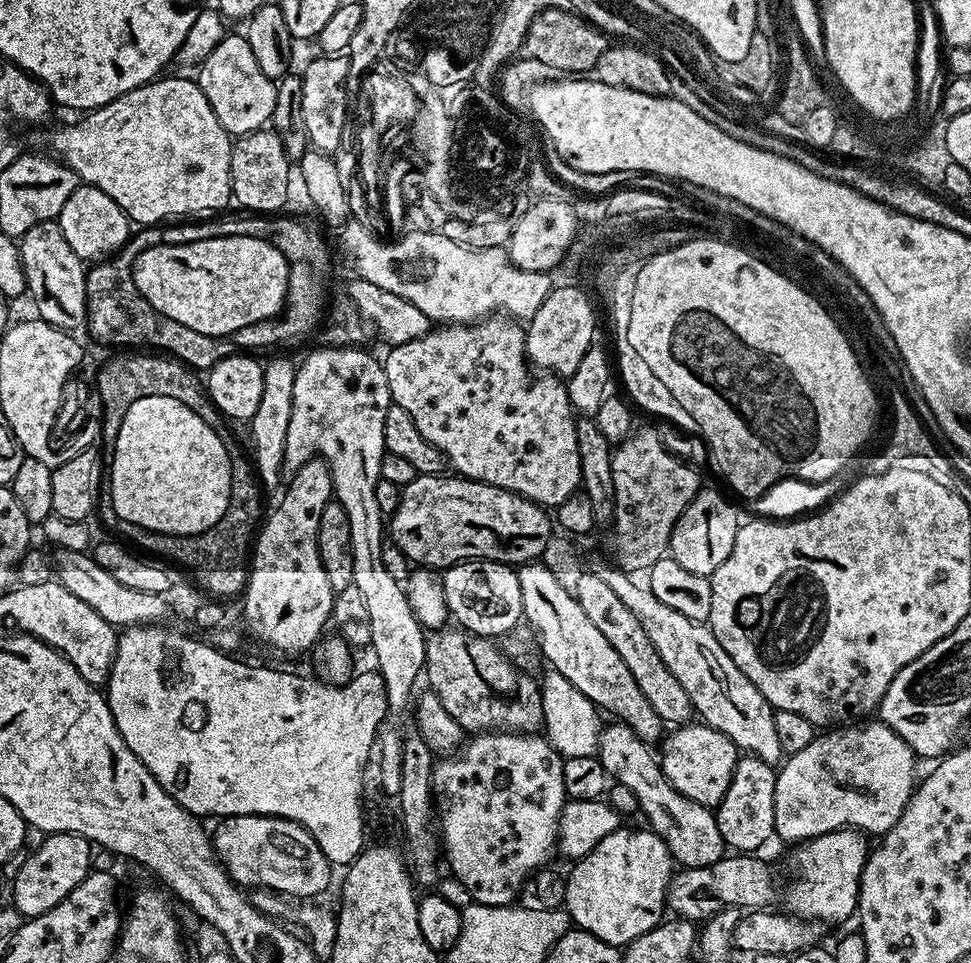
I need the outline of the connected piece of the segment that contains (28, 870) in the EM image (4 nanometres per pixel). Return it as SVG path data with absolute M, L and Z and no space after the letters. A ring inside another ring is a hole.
M54 832L43 837L44 840L36 849L32 848L28 853L28 861L23 863L16 877L10 880L12 886L12 900L21 917L31 918L46 914L74 886L78 886L89 874L92 864L93 845L85 838L73 832Z

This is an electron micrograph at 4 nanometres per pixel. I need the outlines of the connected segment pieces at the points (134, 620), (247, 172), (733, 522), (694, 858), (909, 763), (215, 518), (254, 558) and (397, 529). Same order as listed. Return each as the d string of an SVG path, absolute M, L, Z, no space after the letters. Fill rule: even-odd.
M55 549L51 553L50 559L54 565L55 579L60 581L70 594L74 594L86 606L94 610L94 614L99 614L101 618L106 618L113 628L123 630L134 628L141 624L160 624L163 616L168 612L168 604L161 594L146 594L146 590L133 590L131 586L126 586L118 582L108 570L102 570L98 566L95 555L78 550Z
M262 127L239 137L233 143L230 154L232 200L252 214L279 213L283 209L280 207L288 200L288 179L294 176L293 169L291 172L288 166L290 159L277 131Z
M707 488L697 492L686 510L682 510L672 531L668 552L674 562L678 562L686 570L711 578L714 570L718 570L718 566L722 566L722 562L730 558L730 550L734 550L734 538L738 538L742 517L722 493Z
M619 722L605 723L600 730L596 755L615 783L634 790L640 803L639 811L648 819L647 827L660 836L672 854L677 865L685 868L710 866L724 859L726 845L718 830L715 811L690 798L686 798L666 778L660 769L657 753L651 752L649 745L630 726Z
M853 722L821 731L812 739L810 746L802 746L802 750L791 753L779 765L774 786L774 816L779 839L791 842L812 840L839 828L883 834L892 829L894 822L898 822L918 783L918 757L898 734L894 734L894 730L890 730L890 726L883 722L868 723L872 722Z
M157 396L138 398L138 402L134 402L134 406L130 406L130 410L126 410L126 418L122 418L119 428L116 429L116 449L110 457L110 463L112 463L112 468L110 464L110 479L113 510L118 514L118 518L122 518L126 522L134 522L146 530L154 530L162 534L193 536L199 532L210 530L226 514L232 493L232 467L228 461L226 446L220 441L218 434L214 434L214 430L210 430L210 426L206 426L206 422L202 422L202 418L198 418L198 414L194 414L194 410L182 406L182 402L178 402L174 398L158 398Z
M323 458L308 460L304 465L291 473L292 480L283 489L284 497L280 505L272 512L272 517L263 521L254 547L250 553L250 571L244 600L244 624L248 632L256 640L277 648L280 652L304 652L315 649L318 641L325 635L332 618L333 591L326 578L326 570L322 570L322 558L318 554L318 518L322 518L322 510L326 510L328 501L333 499L332 471L328 469L328 461Z
M459 474L421 476L403 485L396 513L390 517L390 540L406 554L409 562L428 570L443 570L462 560L496 560L499 564L519 566L539 561L554 532L554 520L549 509L498 486L477 480L465 480Z

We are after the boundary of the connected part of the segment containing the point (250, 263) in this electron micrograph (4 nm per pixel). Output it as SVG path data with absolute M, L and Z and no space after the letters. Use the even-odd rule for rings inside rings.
M219 236L189 244L159 244L138 254L131 270L134 286L156 312L207 336L232 338L253 324L279 317L287 298L288 260L262 238Z

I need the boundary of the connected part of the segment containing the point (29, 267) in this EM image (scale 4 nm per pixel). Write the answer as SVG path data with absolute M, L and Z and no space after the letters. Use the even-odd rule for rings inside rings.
M47 220L38 226L30 226L26 234L19 237L20 257L26 270L27 295L36 303L35 315L55 328L76 330L85 323L87 310L85 261L79 260L70 250L70 242L62 234L56 220Z

